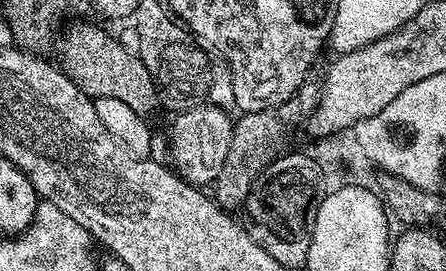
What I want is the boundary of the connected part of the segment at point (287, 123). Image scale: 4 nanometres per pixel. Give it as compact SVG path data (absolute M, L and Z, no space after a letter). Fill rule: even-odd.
M308 79L285 103L267 109L263 113L243 113L234 122L229 143L229 155L225 155L225 167L221 167L221 175L213 183L213 200L224 211L242 210L251 193L251 186L259 178L259 174L267 168L269 162L280 152L279 144L286 133L291 133L299 124L306 122L319 108L319 96L323 90L318 80Z

